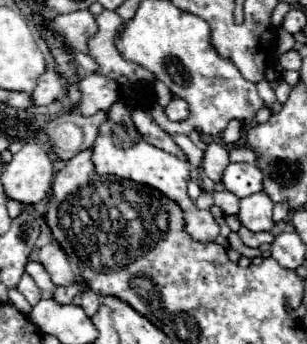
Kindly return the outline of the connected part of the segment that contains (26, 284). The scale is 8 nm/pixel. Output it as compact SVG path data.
M23 273L23 277L21 277L17 289L25 295L25 299L27 299L31 305L37 305L37 303L41 301L41 291L39 291L39 287L35 285L35 281L33 281L31 275Z

